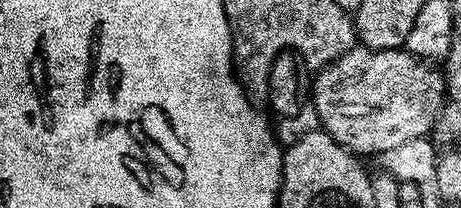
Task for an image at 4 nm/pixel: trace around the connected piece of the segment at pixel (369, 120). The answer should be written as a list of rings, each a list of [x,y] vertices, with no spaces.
[[[354,46],[347,54],[343,54],[333,63],[328,64],[326,68],[322,68],[316,73],[315,79],[311,84],[311,104],[312,107],[317,107],[317,116],[321,119],[320,127],[327,134],[331,134],[337,142],[358,157],[366,158],[365,156],[373,155],[373,157],[376,157],[382,152],[393,149],[394,146],[403,146],[403,142],[420,140],[432,133],[433,125],[437,122],[437,115],[445,104],[445,77],[440,67],[434,66],[428,59],[412,56],[407,50],[392,48],[391,50],[379,50],[377,52],[373,48]]]

